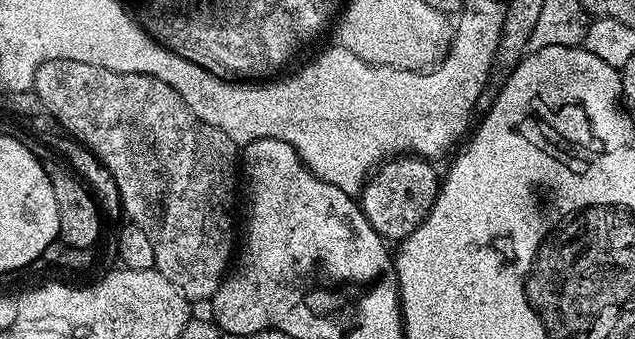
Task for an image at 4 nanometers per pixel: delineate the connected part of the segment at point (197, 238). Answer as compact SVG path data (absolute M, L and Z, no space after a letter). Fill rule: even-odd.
M53 59L43 61L35 72L33 93L39 96L40 103L47 108L44 110L58 121L63 130L74 137L80 145L87 146L107 168L109 175L115 180L114 192L119 193L119 201L123 204L124 211L127 212L126 220L132 225L141 227L141 231L145 231L145 235L149 235L149 243L153 246L156 271L165 275L165 279L169 279L169 283L173 283L173 287L181 290L188 302L196 303L195 301L203 300L206 302L214 297L216 291L219 290L219 284L232 264L233 254L237 249L235 217L231 214L231 208L235 205L235 188L238 185L240 188L241 185L240 146L236 145L233 139L229 139L229 135L225 131L197 119L197 115L193 115L193 111L189 111L185 99L181 99L181 95L177 95L177 91L173 91L173 87L169 87L169 83L161 83L161 79L149 75L118 73L109 71L105 67L93 67L93 63L77 63L73 59Z

